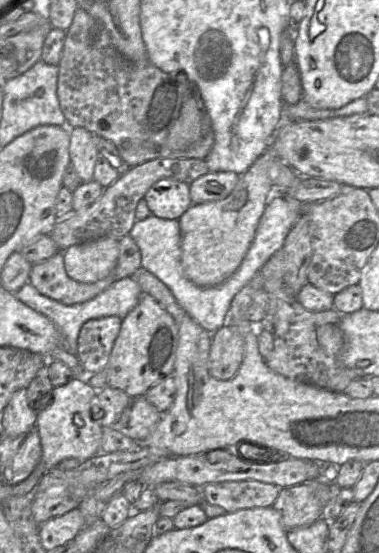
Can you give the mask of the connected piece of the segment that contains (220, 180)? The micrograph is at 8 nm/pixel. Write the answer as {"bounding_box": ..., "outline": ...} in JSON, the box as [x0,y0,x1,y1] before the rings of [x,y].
{"bounding_box":[190,172,240,203],"outline":[[[208,172],[190,185],[193,203],[218,201],[226,198],[235,188],[240,175],[234,172]]]}

